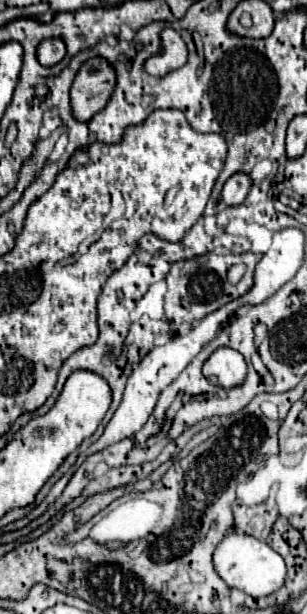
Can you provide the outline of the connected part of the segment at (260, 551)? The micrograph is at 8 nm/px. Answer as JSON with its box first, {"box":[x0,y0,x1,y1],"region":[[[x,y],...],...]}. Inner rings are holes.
{"box":[214,532,286,596],"region":[[[236,532],[228,534],[216,546],[214,568],[230,588],[244,590],[250,596],[268,596],[276,592],[286,578],[286,564],[276,550],[272,550],[266,542],[260,542],[248,534],[236,534]]]}

